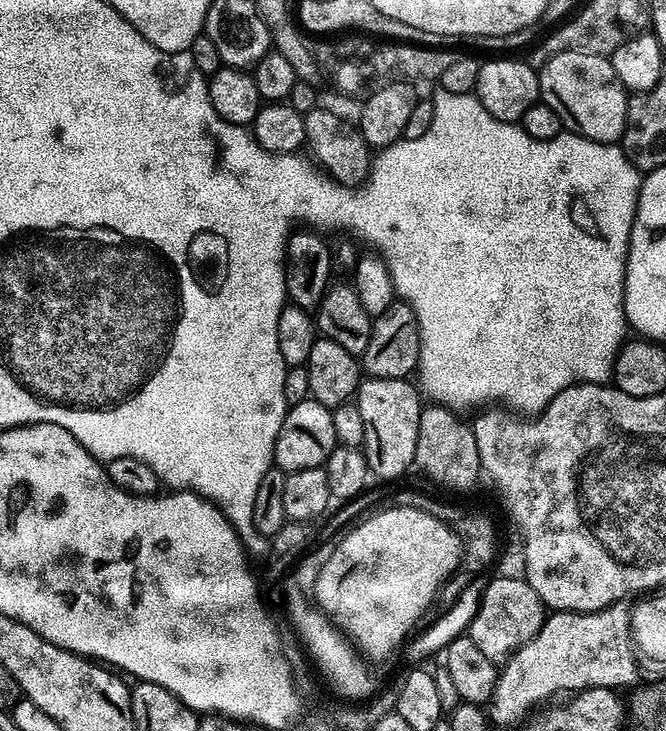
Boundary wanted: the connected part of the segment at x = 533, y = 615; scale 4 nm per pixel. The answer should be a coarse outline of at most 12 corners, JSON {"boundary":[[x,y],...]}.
{"boundary":[[492,576],[467,627],[498,666],[544,625],[527,580]]}

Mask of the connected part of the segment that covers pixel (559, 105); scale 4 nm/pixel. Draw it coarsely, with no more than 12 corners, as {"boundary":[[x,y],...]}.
{"boundary":[[554,54],[540,100],[567,131],[617,143],[630,96],[609,57]]}

